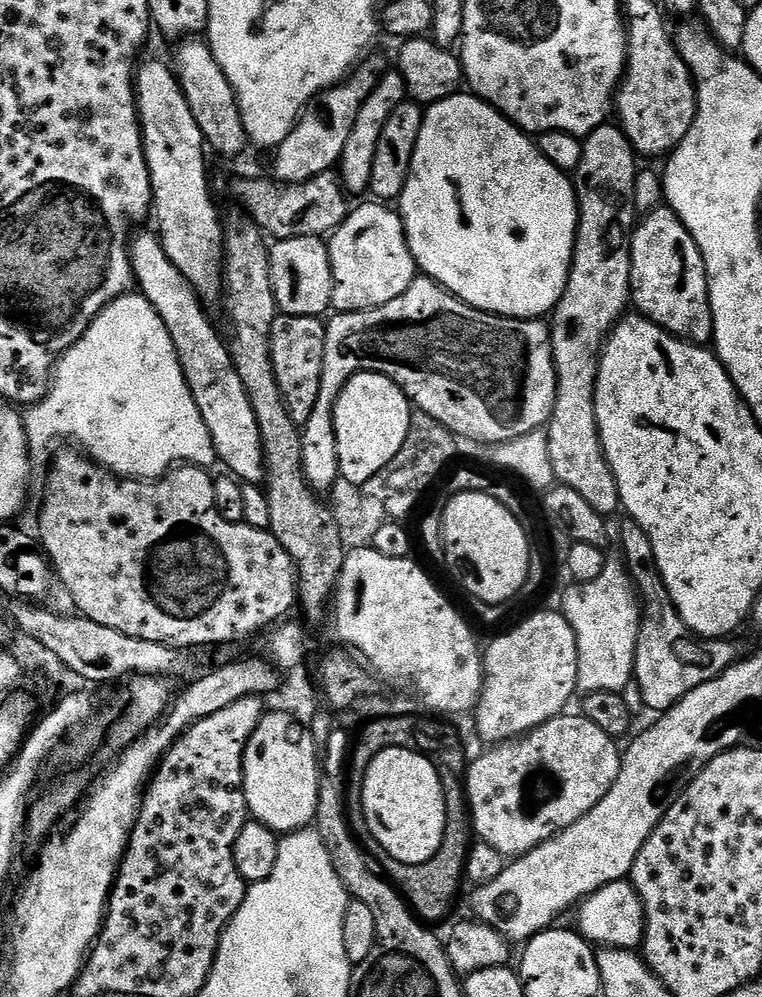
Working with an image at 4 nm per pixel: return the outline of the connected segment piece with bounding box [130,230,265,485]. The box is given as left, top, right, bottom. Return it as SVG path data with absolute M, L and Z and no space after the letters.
M155 231L140 232L131 237L130 255L132 257L132 274L135 287L139 295L145 296L154 306L158 318L166 326L170 338L174 342L174 350L180 359L180 365L184 371L184 380L190 386L190 394L202 414L202 422L206 422L206 430L210 430L210 438L214 442L217 461L225 464L227 471L244 484L259 485L265 479L264 471L264 447L258 430L258 418L254 418L254 406L250 406L250 398L246 394L246 386L242 386L242 378L238 378L238 370L232 361L232 353L229 345L220 337L218 329L212 325L212 320L207 316L205 305L196 295L192 284L186 282L186 278L166 258L166 250L162 250L159 235Z

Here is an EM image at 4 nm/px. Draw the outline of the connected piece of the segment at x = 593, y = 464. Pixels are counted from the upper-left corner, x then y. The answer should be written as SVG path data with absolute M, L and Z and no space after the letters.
M605 122L583 137L582 162L574 173L576 203L580 206L580 221L576 227L576 245L572 255L572 269L566 282L566 290L556 303L550 316L552 333L552 357L556 363L556 405L552 419L546 425L552 475L563 487L578 490L594 510L608 518L615 508L621 507L620 495L614 474L600 446L600 431L596 425L596 375L600 369L600 353L603 352L608 333L620 323L629 311L632 283L632 233L638 223L634 204L634 182L638 171L637 153L624 136L624 129L612 122Z

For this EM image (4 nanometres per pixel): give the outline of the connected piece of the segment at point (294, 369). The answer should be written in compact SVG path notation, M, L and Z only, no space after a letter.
M277 315L270 334L270 354L282 398L290 418L303 426L314 414L314 402L318 402L318 386L322 382L324 361L324 330L326 324L319 316Z

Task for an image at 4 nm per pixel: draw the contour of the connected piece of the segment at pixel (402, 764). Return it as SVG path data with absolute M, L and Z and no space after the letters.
M391 748L382 750L371 762L360 789L360 803L372 836L386 850L389 861L400 866L415 866L434 858L445 847L444 831L448 828L448 800L444 797L444 784L440 772L423 752Z

